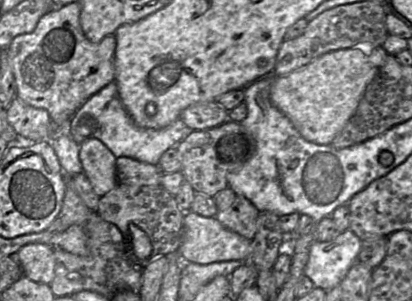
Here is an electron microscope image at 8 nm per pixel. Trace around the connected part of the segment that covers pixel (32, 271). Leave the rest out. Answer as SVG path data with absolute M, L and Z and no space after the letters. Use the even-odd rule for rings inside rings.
M41 243L27 244L17 252L23 275L28 279L49 284L54 277L54 250Z

